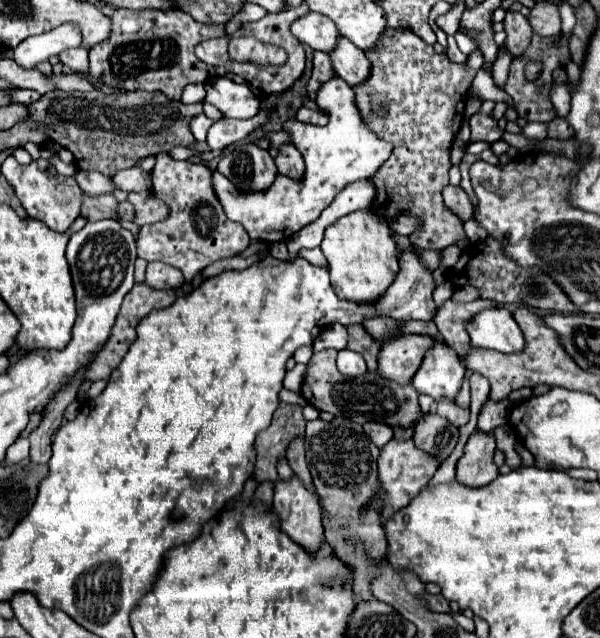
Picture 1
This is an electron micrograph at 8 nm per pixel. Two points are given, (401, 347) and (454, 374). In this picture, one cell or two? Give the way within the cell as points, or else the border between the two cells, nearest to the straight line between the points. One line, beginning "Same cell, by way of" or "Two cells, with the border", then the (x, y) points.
Two cells, with the border (411, 383), (414, 374), (422, 365), (424, 356), (435, 348), (439, 339)

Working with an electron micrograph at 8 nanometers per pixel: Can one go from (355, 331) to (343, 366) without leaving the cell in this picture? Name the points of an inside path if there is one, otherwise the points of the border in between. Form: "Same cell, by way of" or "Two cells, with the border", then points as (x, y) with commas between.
Two cells, with the border (346, 349), (356, 351), (358, 352), (358, 354), (361, 354), (364, 357), (364, 360), (367, 364), (367, 371)

